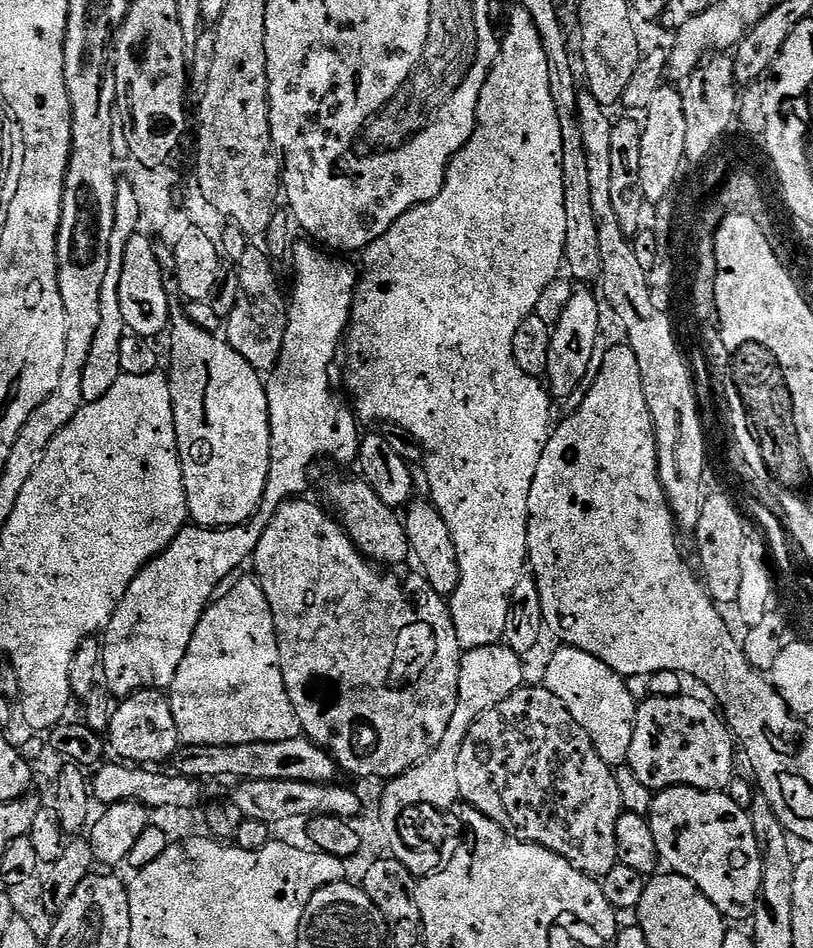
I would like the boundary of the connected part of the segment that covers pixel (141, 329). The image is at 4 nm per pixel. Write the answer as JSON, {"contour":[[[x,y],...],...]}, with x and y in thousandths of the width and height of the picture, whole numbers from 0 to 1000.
{"contour":[[[169,247],[159,250],[150,272],[148,297],[140,305],[140,311],[148,316],[148,326],[154,347],[181,357],[189,357],[209,342],[207,329],[207,304],[202,301],[202,287],[197,284],[197,274],[187,263],[188,254]]]}

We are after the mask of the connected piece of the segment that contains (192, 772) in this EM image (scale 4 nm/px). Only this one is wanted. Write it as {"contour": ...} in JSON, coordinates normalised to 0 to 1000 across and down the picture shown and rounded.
{"contour":[[[374,776],[352,782],[320,782],[278,788],[226,785],[213,795],[209,810],[215,818],[240,823],[285,819],[288,823],[344,822],[407,826],[416,815],[416,807],[410,799]]]}

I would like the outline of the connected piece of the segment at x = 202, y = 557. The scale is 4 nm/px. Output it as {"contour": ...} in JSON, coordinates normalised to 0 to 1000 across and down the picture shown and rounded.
{"contour":[[[228,555],[207,573],[207,577],[182,592],[162,611],[155,627],[145,635],[135,656],[125,667],[125,713],[127,716],[129,713],[134,728],[143,732],[143,735],[151,736],[169,728],[202,728],[210,723],[248,648],[267,628],[266,619],[299,591],[304,592],[314,582],[317,565],[308,558],[305,555],[288,557]]]}

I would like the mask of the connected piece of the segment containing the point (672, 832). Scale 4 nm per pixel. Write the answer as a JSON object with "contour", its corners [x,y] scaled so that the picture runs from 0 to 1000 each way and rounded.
{"contour":[[[818,831],[801,841],[802,858],[796,858],[796,865],[803,876],[804,890],[815,915],[823,921],[843,924],[878,956],[886,961],[892,972],[918,972],[930,961],[936,947],[938,930],[937,909],[932,888],[927,882],[927,871],[921,858],[895,841],[894,834],[866,835],[862,831]]]}

